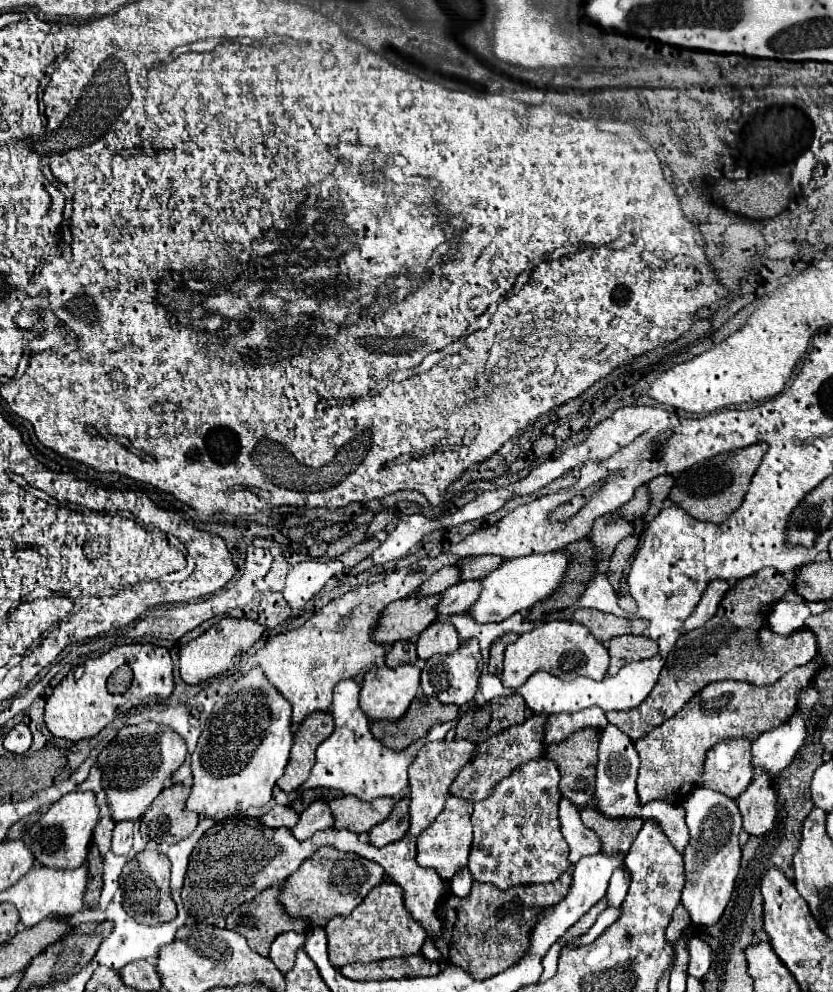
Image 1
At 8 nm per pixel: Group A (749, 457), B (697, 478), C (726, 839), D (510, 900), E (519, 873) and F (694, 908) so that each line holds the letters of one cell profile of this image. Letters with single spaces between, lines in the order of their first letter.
A B
C F
D
E

